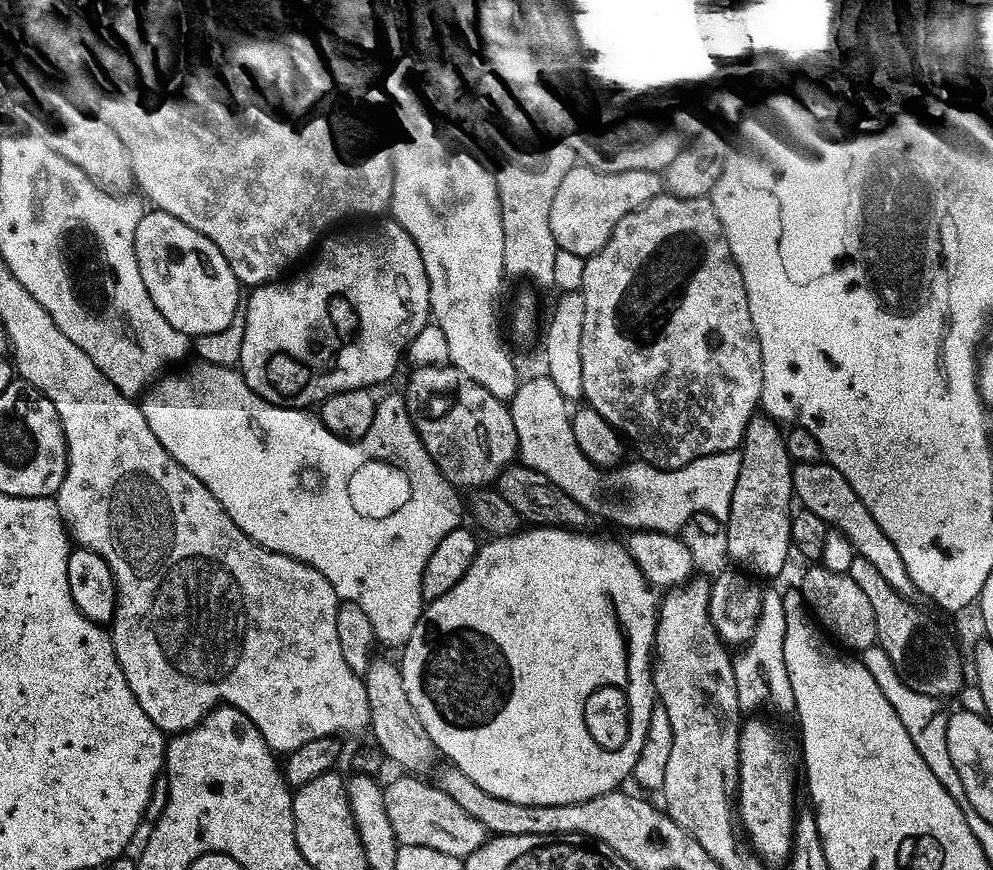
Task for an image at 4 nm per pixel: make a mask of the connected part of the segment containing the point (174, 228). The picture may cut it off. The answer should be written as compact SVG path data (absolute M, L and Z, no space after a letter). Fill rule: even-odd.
M148 210L138 222L134 250L142 282L146 282L146 290L150 290L162 318L174 330L182 330L189 338L226 330L238 309L242 285L210 238L186 226L174 214Z

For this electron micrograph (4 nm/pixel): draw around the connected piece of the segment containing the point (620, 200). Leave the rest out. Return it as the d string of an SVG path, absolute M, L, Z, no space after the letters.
M580 162L572 168L558 190L554 190L554 202L550 202L550 230L561 253L587 258L592 256L610 238L614 226L634 210L646 206L665 191L664 178L660 172L650 170L622 170L621 172L599 172Z

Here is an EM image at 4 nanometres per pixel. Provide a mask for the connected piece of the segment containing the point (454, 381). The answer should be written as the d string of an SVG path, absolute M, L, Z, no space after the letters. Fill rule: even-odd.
M440 364L420 368L408 380L406 407L418 439L424 443L440 473L457 489L480 490L495 485L505 467L517 459L512 409L462 370Z

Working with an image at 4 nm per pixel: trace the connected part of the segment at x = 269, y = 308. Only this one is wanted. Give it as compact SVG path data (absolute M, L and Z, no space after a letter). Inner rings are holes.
M391 218L373 224L376 225L373 226L369 236L364 232L344 232L341 236L325 235L318 244L318 248L321 248L320 257L305 272L300 272L297 276L289 275L287 278L277 278L269 283L253 287L247 293L245 337L242 338L238 371L250 386L250 390L258 393L267 404L308 410L313 406L320 405L326 398L330 398L342 390L371 389L372 384L384 384L395 374L396 367L400 364L400 355L406 352L409 347L404 340L404 336L408 336L408 308L412 308L412 328L419 328L424 332L429 327L432 303L428 289L428 275L426 274L426 266L422 266L422 254L418 254L418 246L414 242L414 238L410 238L410 234L406 234L404 227Z

